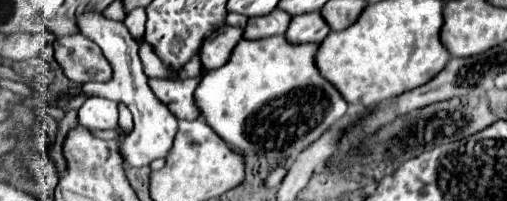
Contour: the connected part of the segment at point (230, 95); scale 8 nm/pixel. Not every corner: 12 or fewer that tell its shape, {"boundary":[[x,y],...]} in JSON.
{"boundary":[[240,40],[194,98],[234,150],[286,158],[346,114],[318,44]]}

